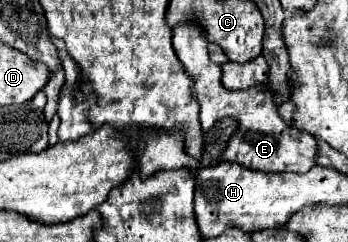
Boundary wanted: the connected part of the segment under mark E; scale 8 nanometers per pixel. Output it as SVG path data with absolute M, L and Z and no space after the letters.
M190 23L176 25L172 29L172 43L186 73L194 79L194 99L200 105L200 123L204 135L208 135L214 129L214 125L224 117L236 121L236 133L228 139L224 151L220 153L220 161L234 161L246 169L264 171L264 173L280 173L280 171L306 173L316 165L314 163L318 149L316 139L294 125L284 123L270 91L258 87L246 91L224 89L220 81L222 69L208 59L208 41L198 25L190 25Z

